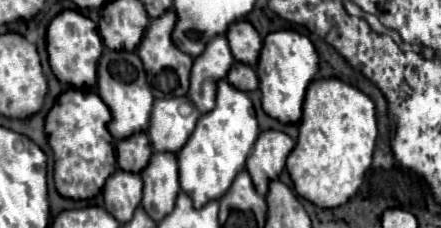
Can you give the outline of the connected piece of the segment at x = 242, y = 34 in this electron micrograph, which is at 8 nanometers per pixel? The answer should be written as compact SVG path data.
M237 20L235 24L231 24L231 28L227 28L227 42L231 48L231 54L235 60L245 62L249 66L255 66L259 60L259 52L261 52L261 36L257 34L257 30L247 22L247 20Z

